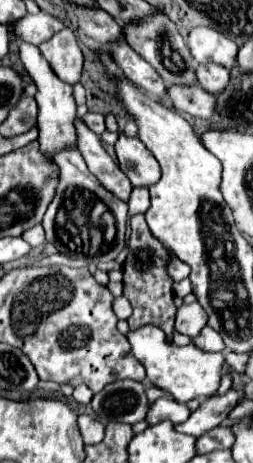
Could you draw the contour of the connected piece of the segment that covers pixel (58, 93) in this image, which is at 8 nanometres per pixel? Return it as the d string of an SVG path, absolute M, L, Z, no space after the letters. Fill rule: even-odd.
M20 43L20 61L38 89L36 97L34 97L38 103L38 109L40 109L40 113L38 113L38 131L40 131L38 141L40 141L42 153L52 159L52 155L56 151L60 151L68 145L76 145L76 129L72 123L76 117L76 101L72 97L72 85L58 79L58 75L52 71L48 61L42 57L40 49L32 43Z

